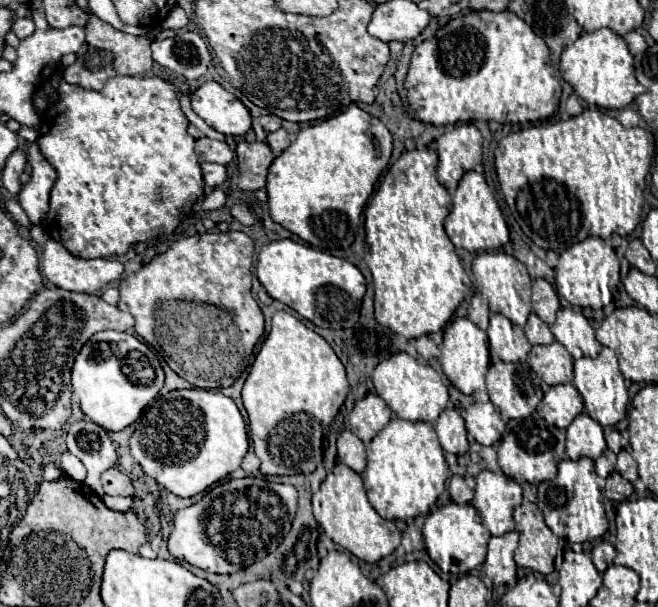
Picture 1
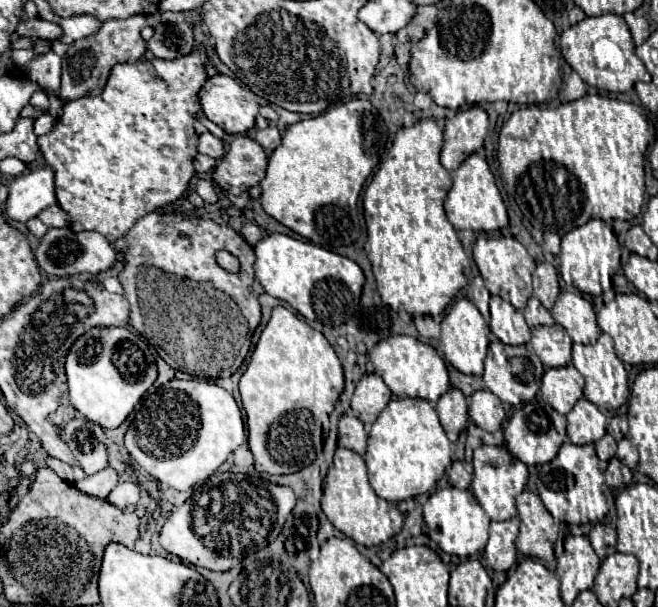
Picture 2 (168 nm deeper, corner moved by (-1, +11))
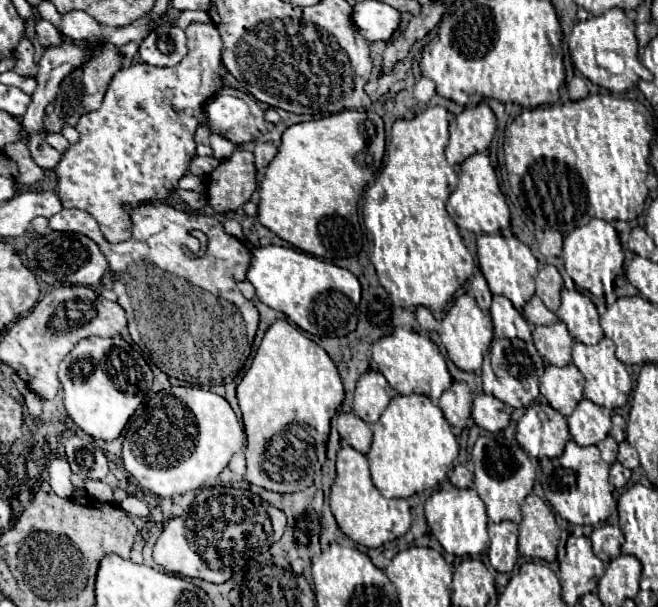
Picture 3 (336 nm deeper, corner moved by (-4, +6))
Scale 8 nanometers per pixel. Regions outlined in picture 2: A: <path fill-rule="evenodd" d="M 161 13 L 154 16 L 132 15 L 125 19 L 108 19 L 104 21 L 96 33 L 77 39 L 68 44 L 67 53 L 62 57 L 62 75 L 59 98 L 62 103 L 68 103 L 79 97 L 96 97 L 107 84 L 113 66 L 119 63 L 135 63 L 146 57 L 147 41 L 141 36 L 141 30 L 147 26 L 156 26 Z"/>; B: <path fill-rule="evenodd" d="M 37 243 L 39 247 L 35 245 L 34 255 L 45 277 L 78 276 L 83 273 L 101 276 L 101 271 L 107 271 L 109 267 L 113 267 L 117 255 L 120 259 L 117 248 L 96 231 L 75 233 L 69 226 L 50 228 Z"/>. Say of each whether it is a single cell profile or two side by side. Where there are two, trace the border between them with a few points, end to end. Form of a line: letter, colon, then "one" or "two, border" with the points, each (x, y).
A: one
B: one

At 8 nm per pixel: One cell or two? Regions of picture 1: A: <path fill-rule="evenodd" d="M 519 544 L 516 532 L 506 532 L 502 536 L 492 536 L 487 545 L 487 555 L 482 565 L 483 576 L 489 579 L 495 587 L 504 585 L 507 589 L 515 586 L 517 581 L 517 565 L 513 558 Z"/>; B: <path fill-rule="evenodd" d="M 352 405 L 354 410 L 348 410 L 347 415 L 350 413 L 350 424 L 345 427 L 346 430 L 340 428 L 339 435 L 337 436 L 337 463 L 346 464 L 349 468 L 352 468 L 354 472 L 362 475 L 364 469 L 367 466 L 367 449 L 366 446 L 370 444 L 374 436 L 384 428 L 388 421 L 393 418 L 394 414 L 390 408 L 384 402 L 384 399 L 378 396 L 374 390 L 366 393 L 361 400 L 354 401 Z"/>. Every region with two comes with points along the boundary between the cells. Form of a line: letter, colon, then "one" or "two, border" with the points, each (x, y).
A: one
B: two, border (347, 427), (357, 436), (365, 446)

